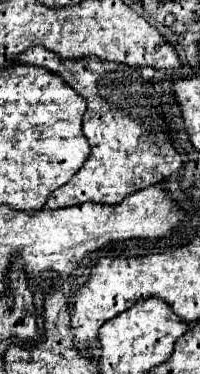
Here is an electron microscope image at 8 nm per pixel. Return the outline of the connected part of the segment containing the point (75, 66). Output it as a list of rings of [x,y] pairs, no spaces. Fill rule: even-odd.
[[[34,45],[18,55],[16,63],[50,69],[52,73],[60,75],[78,95],[82,95],[88,105],[84,113],[84,135],[90,141],[90,157],[70,183],[50,193],[50,199],[46,201],[48,209],[72,207],[84,201],[116,205],[122,201],[122,197],[148,185],[156,185],[182,167],[182,159],[168,139],[168,129],[162,123],[162,107],[156,103],[160,97],[154,93],[152,85],[140,77],[138,67],[100,61],[94,55],[62,59],[40,45]]]

